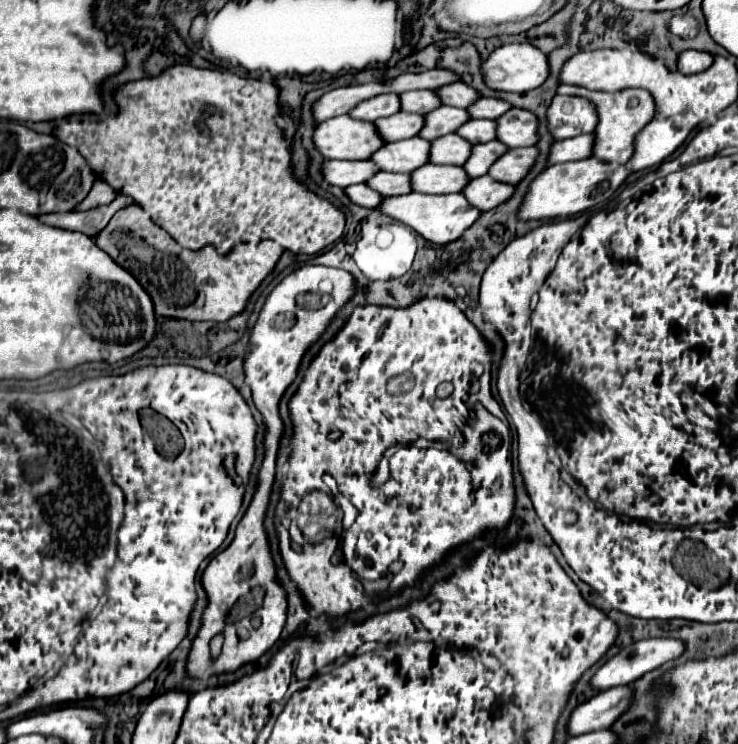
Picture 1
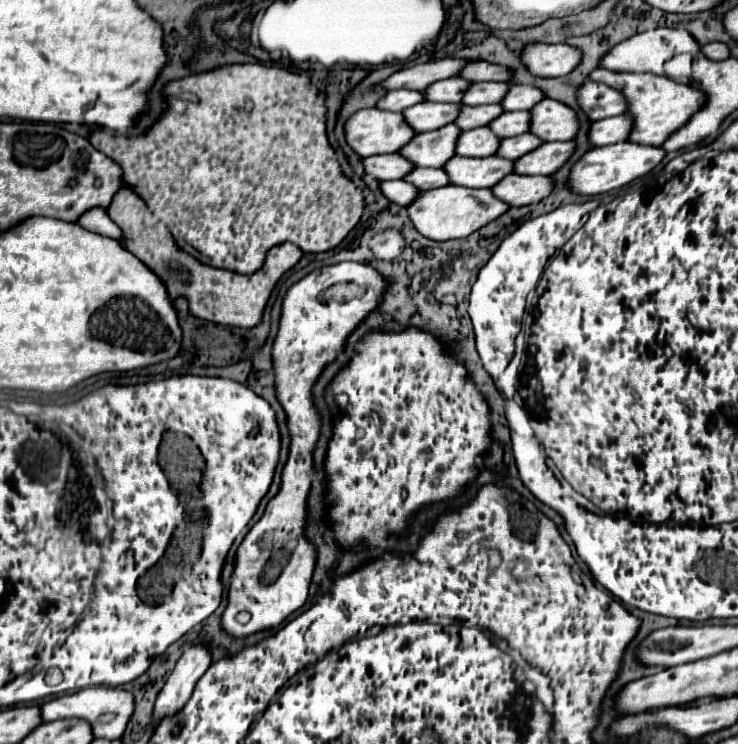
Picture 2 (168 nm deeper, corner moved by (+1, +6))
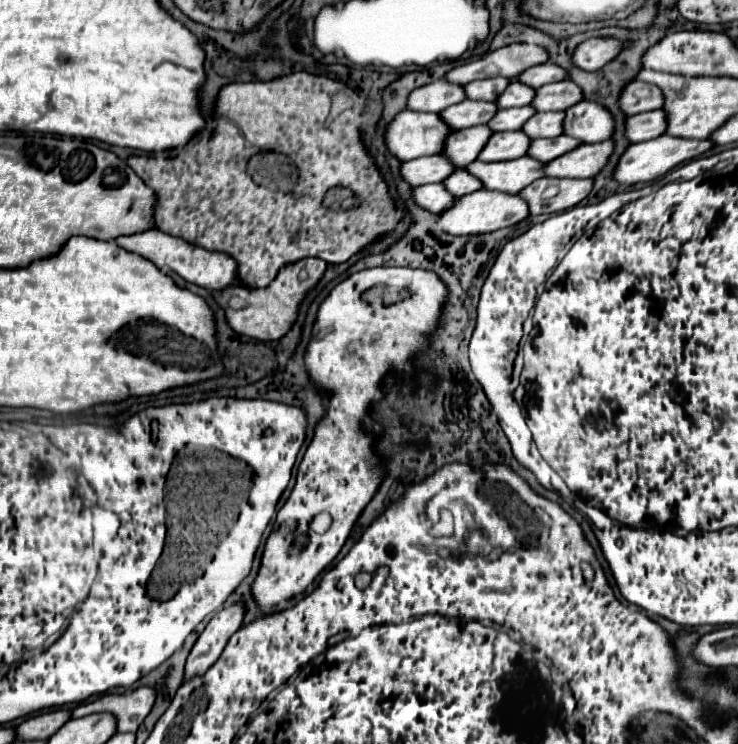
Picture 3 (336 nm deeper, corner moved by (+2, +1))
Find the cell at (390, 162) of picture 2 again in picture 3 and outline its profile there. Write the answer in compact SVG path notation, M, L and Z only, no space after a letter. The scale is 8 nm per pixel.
M439 154L439 156L425 156L425 158L403 162L401 174L411 186L421 186L431 182L443 182L455 170L457 166L453 166L449 158Z

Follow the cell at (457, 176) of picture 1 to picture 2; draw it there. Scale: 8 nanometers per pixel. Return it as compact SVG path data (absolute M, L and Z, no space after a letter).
M452 157L442 167L450 177L452 185L460 187L492 187L502 177L512 173L512 161L500 157L484 157L484 159L468 159L468 157Z

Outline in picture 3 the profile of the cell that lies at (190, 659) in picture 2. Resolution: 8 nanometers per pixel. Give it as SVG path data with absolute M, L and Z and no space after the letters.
M233 602L231 606L223 608L209 620L209 624L199 634L199 640L187 658L185 680L189 680L195 674L203 674L209 666L215 664L231 634L235 634L241 628L243 616L245 616L245 604Z

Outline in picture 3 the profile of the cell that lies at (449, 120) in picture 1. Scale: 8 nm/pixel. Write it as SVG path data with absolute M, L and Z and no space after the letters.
M521 106L521 108L507 108L501 110L501 114L495 114L495 118L489 122L489 128L495 132L503 130L521 130L523 124L535 114L533 106Z

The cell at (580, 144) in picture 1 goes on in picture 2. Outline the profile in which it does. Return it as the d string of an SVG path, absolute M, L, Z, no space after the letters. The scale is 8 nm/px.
M616 115L608 117L602 121L594 121L590 131L588 131L588 141L592 147L602 147L602 145L612 145L626 141L626 133L630 133L630 115Z

